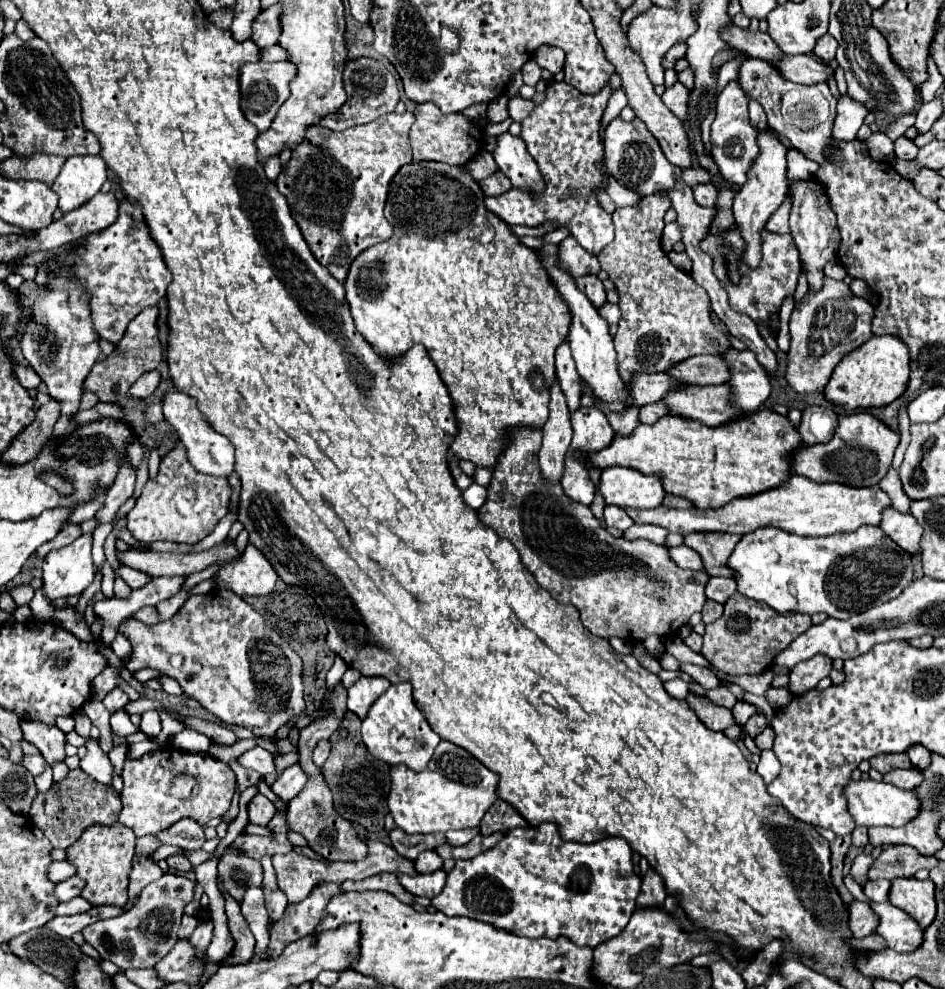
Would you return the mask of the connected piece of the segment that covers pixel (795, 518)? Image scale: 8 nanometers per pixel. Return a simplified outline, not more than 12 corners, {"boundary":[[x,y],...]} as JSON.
{"boundary":[[782,486],[722,508],[624,508],[668,532],[798,536],[852,532],[882,520],[880,486]]}

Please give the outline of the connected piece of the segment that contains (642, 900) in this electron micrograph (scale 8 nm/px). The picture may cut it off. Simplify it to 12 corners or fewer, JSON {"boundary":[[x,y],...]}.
{"boundary":[[648,868],[636,906],[662,906],[668,892],[662,876]]}

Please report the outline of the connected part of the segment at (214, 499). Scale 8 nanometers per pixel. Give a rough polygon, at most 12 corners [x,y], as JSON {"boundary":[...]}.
{"boundary":[[178,444],[128,512],[142,542],[194,544],[228,514],[230,486]]}

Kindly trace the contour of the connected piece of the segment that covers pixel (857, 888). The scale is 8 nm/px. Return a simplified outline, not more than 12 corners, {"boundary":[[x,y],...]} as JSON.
{"boundary":[[850,873],[844,884],[855,899],[870,904],[862,887],[854,882]]}

